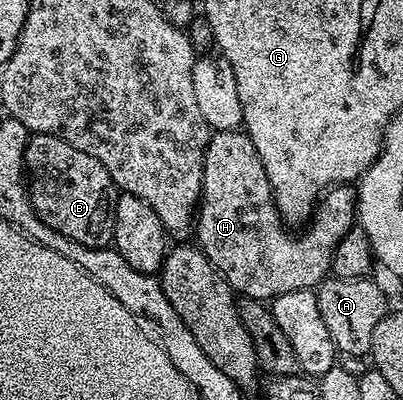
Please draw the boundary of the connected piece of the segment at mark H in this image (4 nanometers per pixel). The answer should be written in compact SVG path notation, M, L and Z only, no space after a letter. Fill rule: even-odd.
M244 131L232 132L214 132L209 139L209 146L205 152L205 166L203 167L203 187L201 188L201 199L199 208L195 214L195 241L202 253L207 255L207 259L213 264L221 273L222 279L233 288L234 294L240 295L242 298L251 301L264 301L266 303L272 302L274 297L283 295L287 291L299 291L300 289L316 290L321 282L330 276L333 268L333 252L339 243L339 239L343 239L343 235L347 235L347 231L351 231L355 227L357 221L357 191L352 184L335 185L328 189L323 194L320 201L317 203L317 208L313 210L312 217L309 218L303 231L296 237L296 232L290 231L283 224L277 204L273 198L273 192L269 186L267 179L267 171L263 171L263 159L259 159L259 155L255 151L255 143L249 137L249 134Z

